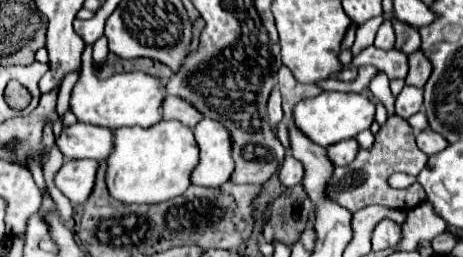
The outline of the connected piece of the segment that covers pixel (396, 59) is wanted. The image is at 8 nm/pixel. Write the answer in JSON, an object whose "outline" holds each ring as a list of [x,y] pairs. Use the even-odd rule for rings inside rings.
{"outline":[[[374,46],[366,48],[362,54],[358,54],[356,58],[353,58],[352,62],[348,65],[344,65],[343,69],[349,67],[359,68],[365,65],[376,66],[376,68],[382,68],[390,80],[396,80],[396,78],[406,78],[406,72],[408,72],[408,58],[406,54],[398,52],[398,50],[378,50]]]}

